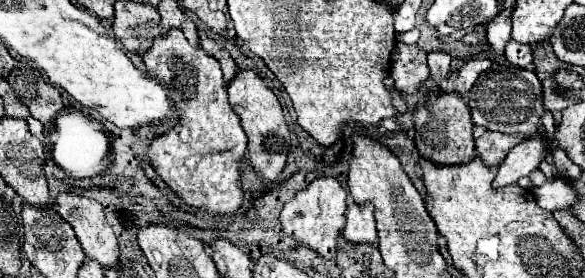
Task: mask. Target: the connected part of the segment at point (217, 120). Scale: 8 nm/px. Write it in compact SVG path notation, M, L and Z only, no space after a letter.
M172 29L146 51L144 65L156 79L162 79L178 109L178 123L146 143L146 159L186 205L210 215L236 215L244 203L240 165L246 155L246 133L228 103L220 63L206 51L194 49L180 29Z

